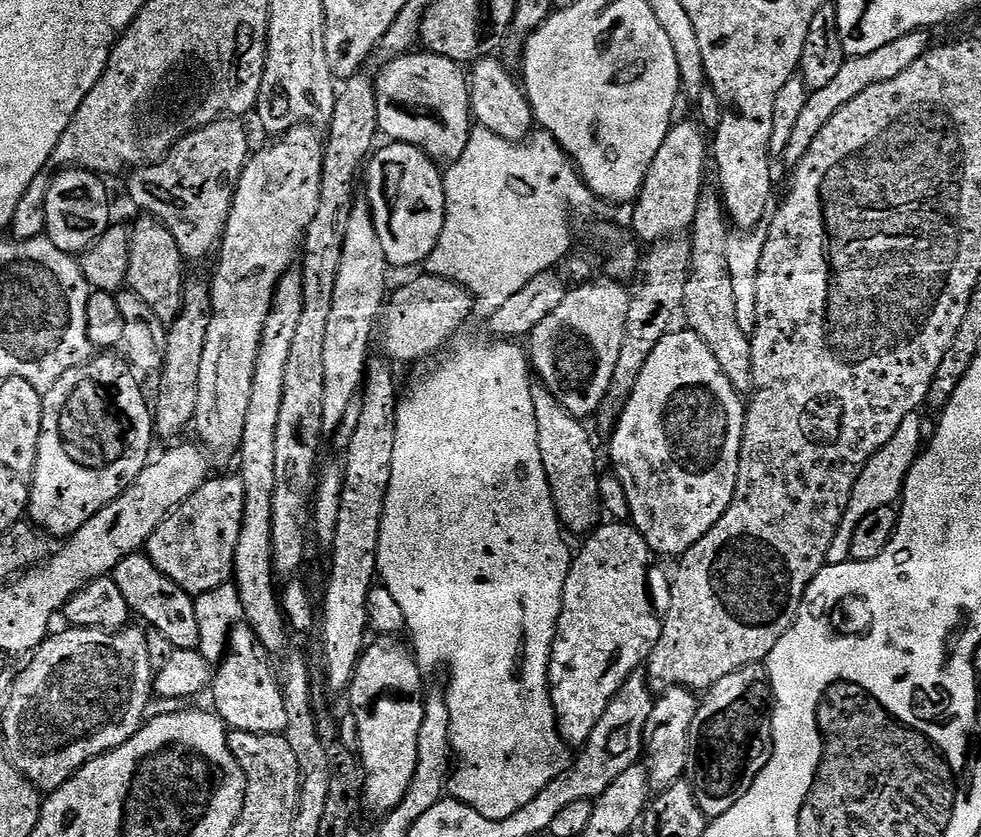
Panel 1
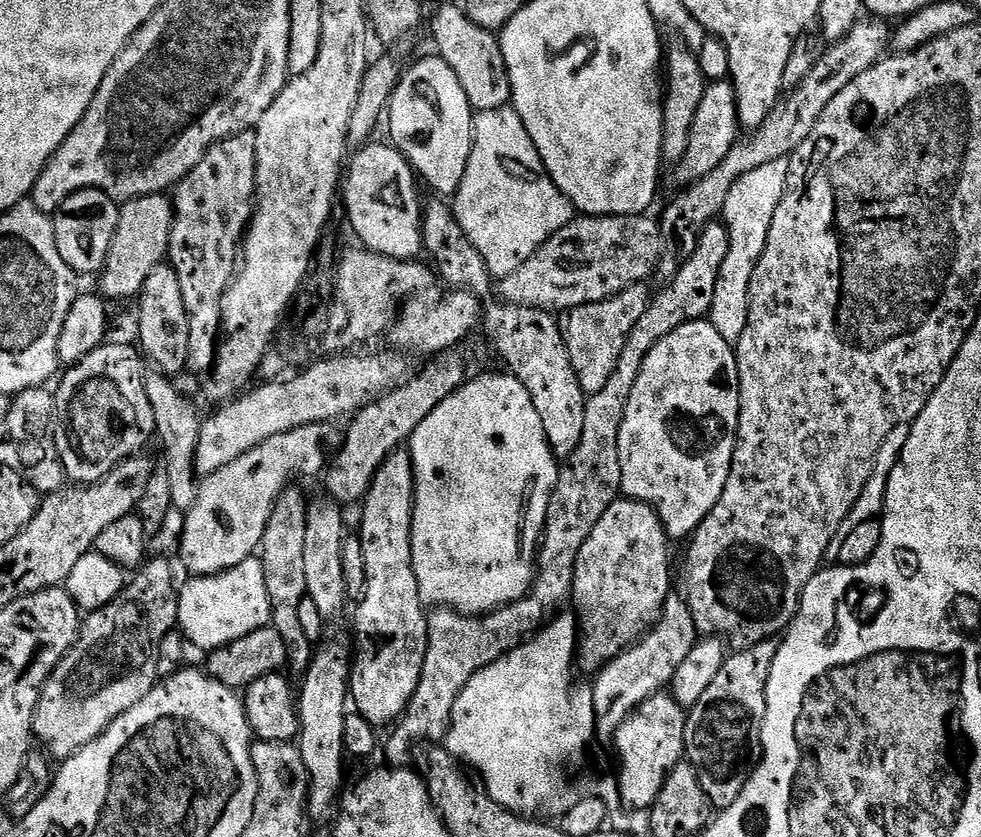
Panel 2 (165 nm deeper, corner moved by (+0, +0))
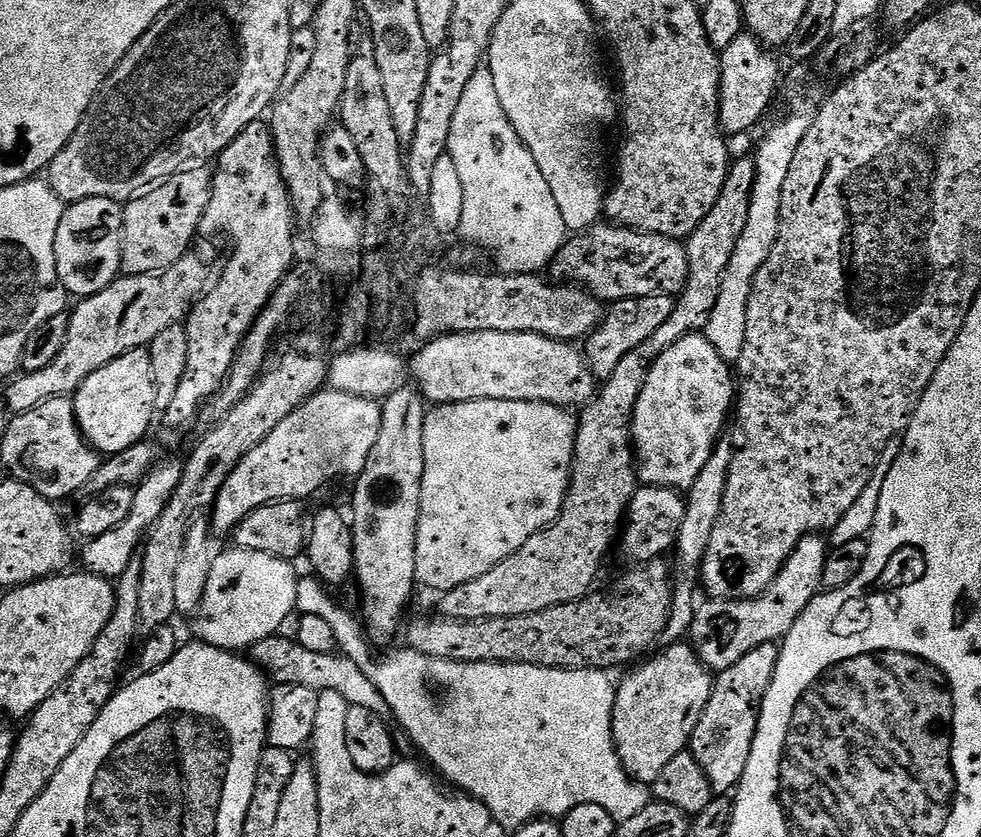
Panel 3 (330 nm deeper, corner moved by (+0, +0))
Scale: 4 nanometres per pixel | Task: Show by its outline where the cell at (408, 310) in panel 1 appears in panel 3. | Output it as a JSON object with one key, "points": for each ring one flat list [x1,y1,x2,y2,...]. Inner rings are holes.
{"points":[[597,222,564,241,562,250,552,260,550,272,557,281,579,286,601,302,615,302,639,296,679,296,690,274,690,262,687,247,681,241]]}

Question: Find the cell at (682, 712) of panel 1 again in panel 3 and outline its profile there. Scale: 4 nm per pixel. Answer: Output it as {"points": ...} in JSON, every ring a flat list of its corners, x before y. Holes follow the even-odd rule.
{"points":[[823,535,807,536,788,555,776,581,761,596,752,600,705,599,705,604,703,601,694,614,690,643,708,671,713,674,725,672,734,666,734,662,750,654,754,646,783,641,794,622,798,622,802,610,806,610,806,606,810,606,812,599,821,591,822,570,826,566,829,551,829,541]]}

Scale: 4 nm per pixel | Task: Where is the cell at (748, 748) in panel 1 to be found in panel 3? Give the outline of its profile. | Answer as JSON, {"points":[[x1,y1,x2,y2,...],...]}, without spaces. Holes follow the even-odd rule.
{"points":[[775,643,754,646,754,650,750,650,750,654,744,655,739,662,734,662,730,670,715,677,710,702,706,702,706,710,702,710,698,726,694,726,690,745,694,758,698,758,698,766,702,766,702,770,706,770,706,778,710,778,715,795,727,796,740,787,742,774,746,774,746,762,750,762,750,750,754,746,760,721,760,707,774,678,779,657,780,649]]}

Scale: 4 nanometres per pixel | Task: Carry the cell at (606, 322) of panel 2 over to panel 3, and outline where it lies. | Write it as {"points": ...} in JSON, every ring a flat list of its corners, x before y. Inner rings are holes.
{"points":[[639,296,633,300,615,301,605,311,600,325,582,344,584,357,588,359,588,364,597,381,608,380,614,374,618,362,622,362,622,358,630,354,630,350,638,350,638,346,642,346,646,338,653,336,672,317,675,305,676,297,674,296]]}

